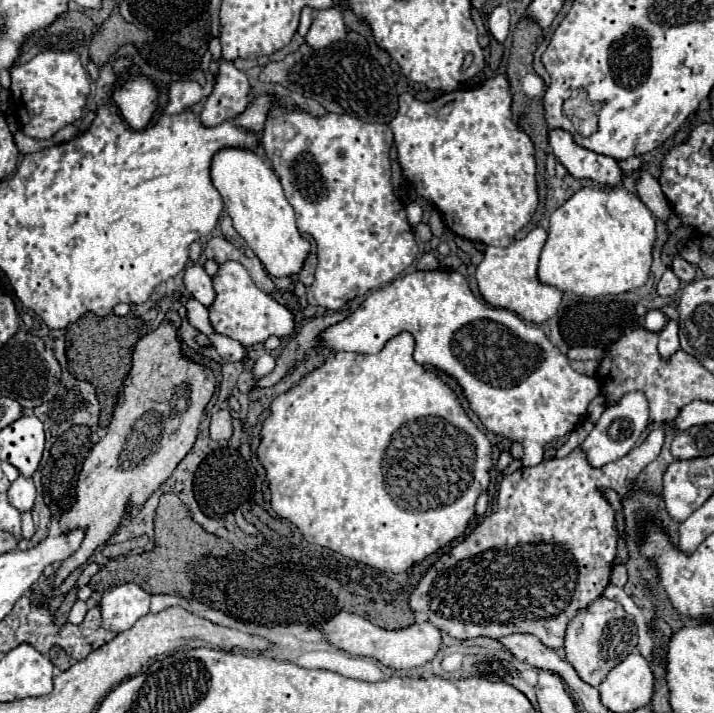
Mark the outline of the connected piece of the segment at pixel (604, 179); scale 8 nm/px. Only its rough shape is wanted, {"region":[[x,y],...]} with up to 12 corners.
{"region":[[551,128],[549,146],[573,178],[621,184],[617,160]]}

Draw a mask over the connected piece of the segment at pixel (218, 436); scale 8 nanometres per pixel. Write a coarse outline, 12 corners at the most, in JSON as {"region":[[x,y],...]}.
{"region":[[231,412],[211,416],[211,438],[225,442],[233,434]]}

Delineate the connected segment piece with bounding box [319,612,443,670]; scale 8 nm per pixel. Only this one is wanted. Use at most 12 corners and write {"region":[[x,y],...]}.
{"region":[[339,612],[319,630],[349,654],[407,670],[443,644],[431,622],[383,630]]}

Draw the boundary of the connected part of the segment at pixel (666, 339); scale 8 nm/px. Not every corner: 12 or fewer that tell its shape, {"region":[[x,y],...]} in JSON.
{"region":[[667,320],[659,332],[659,354],[679,350],[677,322]]}

